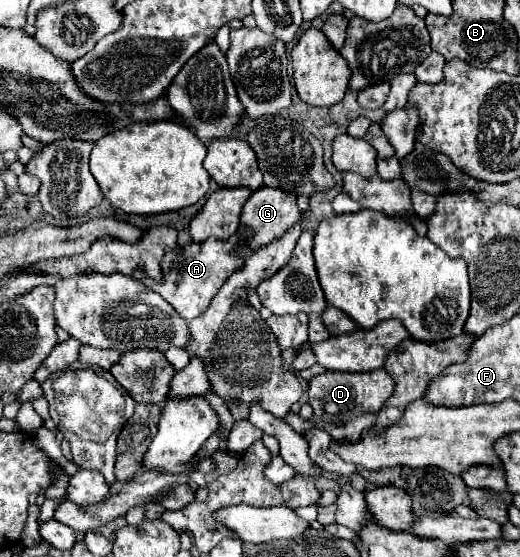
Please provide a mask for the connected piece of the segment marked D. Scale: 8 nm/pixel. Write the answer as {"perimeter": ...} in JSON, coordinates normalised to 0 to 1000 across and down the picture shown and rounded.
{"perimeter":[[[721,662],[721,666],[706,666],[706,670],[652,670],[652,666],[625,666],[610,677],[602,677],[594,684],[594,727],[602,731],[602,745],[613,749],[625,759],[667,759],[679,749],[694,745],[694,741],[721,741],[737,731],[737,724],[752,713],[760,698],[756,680],[748,677],[748,670],[740,662]]]}

